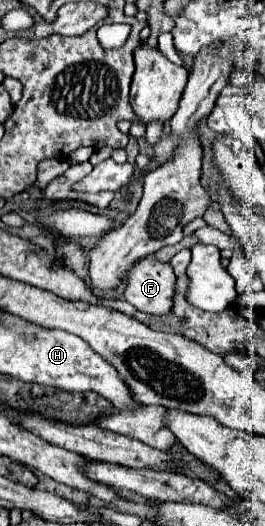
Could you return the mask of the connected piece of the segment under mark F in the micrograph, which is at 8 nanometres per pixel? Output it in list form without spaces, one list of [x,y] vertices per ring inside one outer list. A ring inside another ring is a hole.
[[[146,257],[128,271],[124,297],[138,311],[158,317],[168,315],[168,311],[174,307],[174,293],[176,275],[170,263],[154,263]]]

